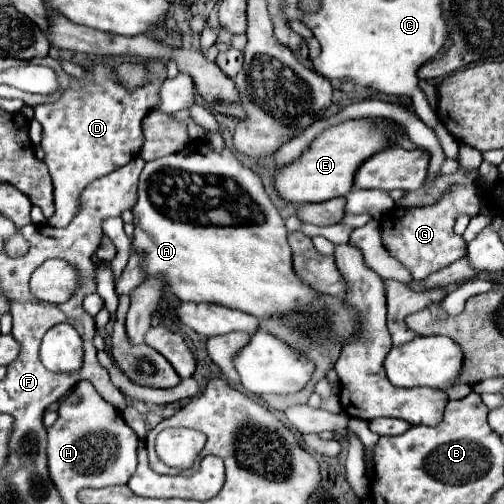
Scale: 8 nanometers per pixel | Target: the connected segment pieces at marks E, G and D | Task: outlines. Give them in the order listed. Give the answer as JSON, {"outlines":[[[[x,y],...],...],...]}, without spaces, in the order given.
{"outlines":[[[[354,119],[328,127],[302,151],[298,159],[274,173],[274,189],[284,201],[292,205],[324,203],[334,197],[344,197],[352,187],[352,175],[356,173],[356,167],[368,159],[368,155],[382,151],[386,145],[388,139],[384,139],[384,135],[374,129],[372,119]]],[[[468,185],[452,187],[452,191],[448,191],[448,195],[444,195],[444,199],[440,199],[440,203],[432,207],[412,207],[404,211],[400,207],[394,207],[394,211],[382,215],[380,219],[382,245],[394,259],[398,259],[412,273],[412,279],[426,279],[430,273],[440,271],[450,263],[466,257],[466,241],[454,233],[454,223],[460,213],[478,215],[480,201],[480,189]]],[[[146,61],[142,63],[146,69],[148,81],[136,89],[128,89],[122,83],[114,81],[116,69],[108,65],[94,65],[86,67],[90,77],[72,77],[70,85],[62,91],[60,99],[54,103],[44,103],[34,107],[34,119],[42,125],[44,137],[42,137],[42,149],[46,151],[46,165],[50,169],[52,181],[54,181],[54,201],[56,201],[56,213],[48,219],[48,225],[52,227],[68,227],[68,223],[76,217],[80,211],[80,195],[82,191],[96,179],[120,169],[122,165],[130,163],[134,155],[142,149],[144,135],[142,135],[142,119],[160,103],[160,87],[166,79],[166,63],[164,61]]]]}

